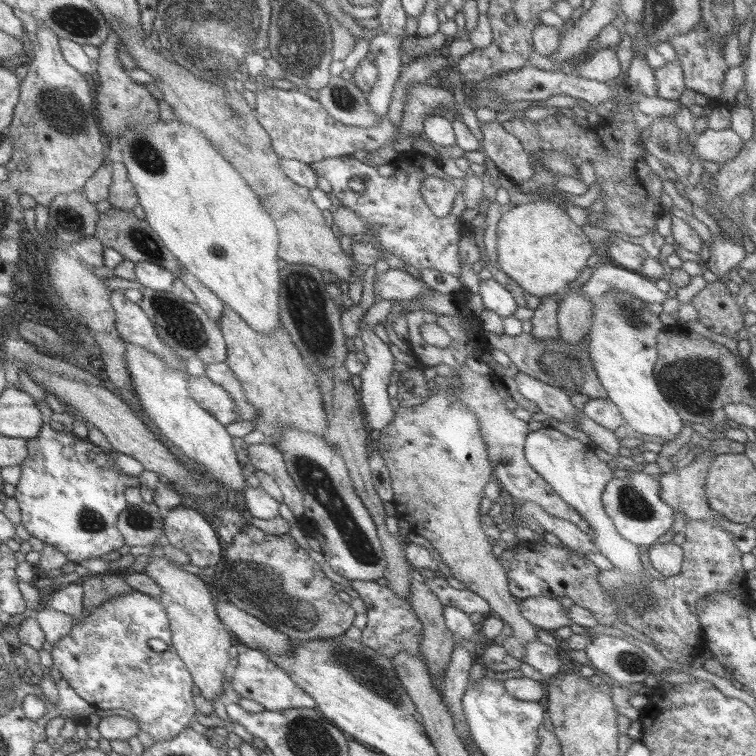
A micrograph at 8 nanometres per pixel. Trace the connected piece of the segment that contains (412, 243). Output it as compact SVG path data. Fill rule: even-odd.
M411 151L399 154L393 164L396 170L389 178L381 176L376 166L367 166L352 156L326 158L308 166L317 177L330 182L331 193L342 202L342 207L338 206L330 211L334 216L333 223L344 236L358 234L358 220L360 220L368 230L374 230L386 252L400 257L408 266L420 271L437 270L460 280L461 259L458 254L460 250L458 242L464 238L466 229L471 226L462 223L460 219L462 213L466 211L462 181L455 181L458 194L452 210L445 217L439 217L424 204L420 188L424 180L430 176L452 180L443 171L440 163ZM354 178L358 178L364 184L360 192L353 192L348 187L348 182Z

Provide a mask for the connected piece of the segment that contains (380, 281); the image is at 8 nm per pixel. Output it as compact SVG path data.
M387 269L374 278L374 292L384 300L411 301L420 297L431 297L431 288L422 280L399 269Z

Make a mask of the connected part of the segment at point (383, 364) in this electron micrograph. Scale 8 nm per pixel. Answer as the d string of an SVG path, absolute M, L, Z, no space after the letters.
M359 321L359 333L357 334L362 338L364 342L364 352L366 353L366 364L359 372L361 378L362 387L359 391L359 402L364 416L366 416L366 422L372 430L382 430L386 428L393 421L396 410L392 408L390 404L390 398L388 397L388 384L390 376L394 372L395 358L390 352L390 348L386 342L383 342L375 333L374 329L364 321Z

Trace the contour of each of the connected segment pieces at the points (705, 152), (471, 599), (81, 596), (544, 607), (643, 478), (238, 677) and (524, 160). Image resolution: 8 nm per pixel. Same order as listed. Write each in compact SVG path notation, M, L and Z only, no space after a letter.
M705 130L693 143L700 159L724 165L733 160L745 144L732 130Z
M439 574L435 579L425 579L425 581L432 594L436 594L436 598L440 599L444 607L454 607L468 615L490 615L491 610L486 599L471 590L453 588L443 575Z
M73 584L60 587L55 594L50 596L47 606L52 610L72 615L76 619L76 625L82 625L86 621L86 614L88 614L85 610L85 586Z
M536 596L521 599L519 606L522 616L536 629L554 633L559 628L572 626L568 610L556 599Z
M632 469L624 478L613 477L604 487L601 496L607 515L613 520L616 530L626 540L638 546L652 546L674 524L674 509L661 499L660 474L647 470Z
M240 641L238 644L239 657L235 661L235 669L231 673L228 684L243 696L262 703L268 710L280 712L281 710L308 708L316 709L317 702L306 691L302 690L282 668L276 666L268 654L260 650L253 650Z
M498 121L480 123L482 132L482 153L510 177L514 184L534 177L534 166L519 138L509 134Z

